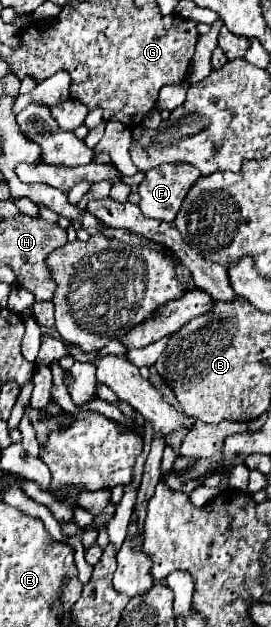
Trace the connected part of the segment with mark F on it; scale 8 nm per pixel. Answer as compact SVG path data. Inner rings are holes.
M163 164L157 170L149 170L139 184L141 212L147 218L173 222L191 184L201 178L191 164Z

